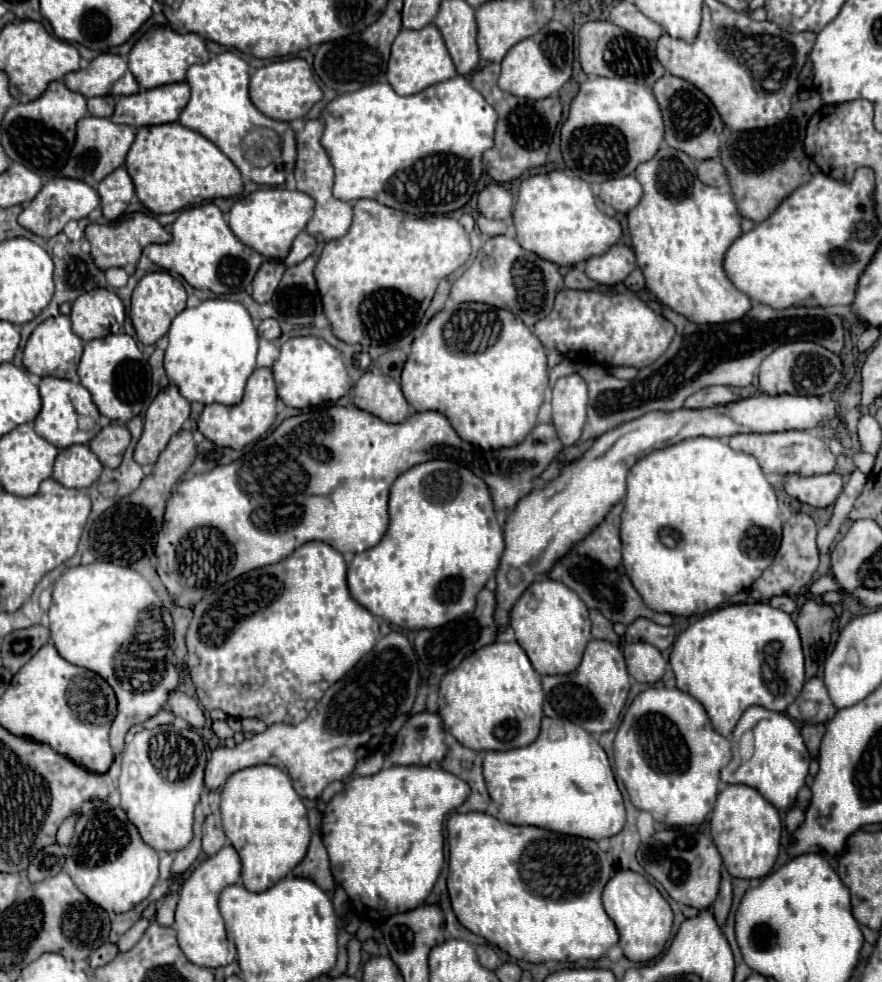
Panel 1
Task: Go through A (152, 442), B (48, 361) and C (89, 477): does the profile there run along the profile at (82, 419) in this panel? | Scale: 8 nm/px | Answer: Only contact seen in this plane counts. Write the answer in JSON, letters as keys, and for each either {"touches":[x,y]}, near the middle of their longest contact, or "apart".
{"A":"apart","B":{"touches":[60,378]},"C":{"touches":[73,445]}}

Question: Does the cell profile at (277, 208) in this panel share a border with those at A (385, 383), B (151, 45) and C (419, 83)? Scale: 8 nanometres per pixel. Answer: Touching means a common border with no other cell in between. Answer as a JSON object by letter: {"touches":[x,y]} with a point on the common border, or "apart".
{"A":"apart","B":"apart","C":"apart"}

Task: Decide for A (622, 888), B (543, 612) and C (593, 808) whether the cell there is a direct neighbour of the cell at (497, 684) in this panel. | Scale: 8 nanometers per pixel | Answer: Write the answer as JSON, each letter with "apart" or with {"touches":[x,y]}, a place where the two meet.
{"A":"apart","B":{"touches":[527,655]},"C":{"touches":[519,747]}}

